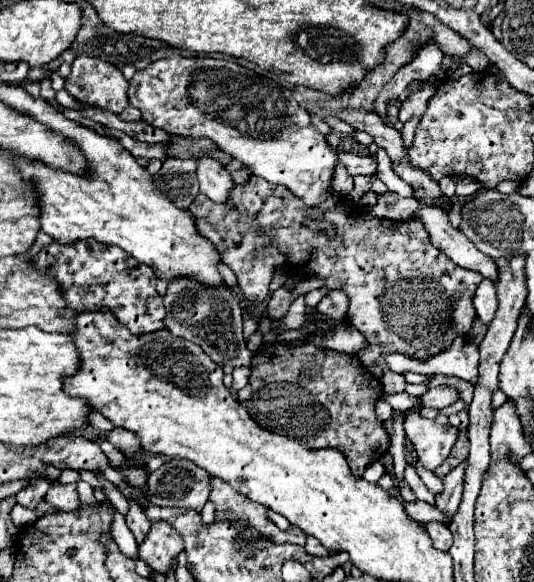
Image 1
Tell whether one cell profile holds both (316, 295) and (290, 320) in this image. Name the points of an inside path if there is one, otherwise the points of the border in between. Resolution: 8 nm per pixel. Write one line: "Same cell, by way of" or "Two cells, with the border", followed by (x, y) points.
Two cells, with the border (304, 295), (306, 305), (309, 311)

